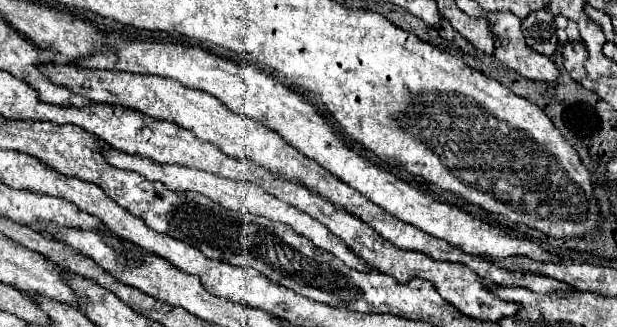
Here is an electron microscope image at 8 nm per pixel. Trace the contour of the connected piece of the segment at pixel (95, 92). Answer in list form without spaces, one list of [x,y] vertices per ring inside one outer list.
[[[46,63],[46,65],[38,65],[38,67],[56,85],[64,85],[72,93],[76,93],[76,95],[84,95],[84,97],[88,97],[94,103],[112,103],[112,105],[132,107],[132,109],[138,109],[138,111],[142,111],[142,113],[146,113],[146,115],[150,115],[154,119],[174,121],[174,123],[178,123],[184,129],[192,129],[198,139],[216,145],[228,157],[250,159],[250,161],[266,167],[266,171],[270,171],[274,175],[282,175],[284,179],[290,179],[294,183],[302,183],[304,187],[312,189],[314,193],[322,195],[324,199],[332,201],[336,207],[346,209],[348,213],[352,213],[356,217],[368,215],[368,219],[362,217],[364,223],[368,223],[374,231],[378,231],[378,235],[382,235],[386,241],[390,241],[392,245],[396,245],[400,249],[416,249],[416,251],[428,253],[432,259],[464,263],[476,275],[480,275],[482,279],[488,279],[488,281],[498,283],[498,285],[528,287],[528,289],[532,289],[536,293],[562,291],[562,289],[568,289],[570,287],[570,285],[566,285],[562,281],[556,281],[556,279],[550,279],[550,277],[500,269],[500,267],[492,265],[490,261],[486,261],[482,257],[474,257],[474,255],[464,253],[460,247],[454,247],[454,245],[446,243],[444,239],[438,239],[438,237],[426,235],[424,231],[418,231],[418,227],[414,227],[410,223],[402,223],[398,217],[394,217],[388,211],[380,209],[370,199],[366,199],[362,193],[354,191],[352,187],[348,187],[346,183],[342,183],[338,177],[330,175],[330,171],[326,171],[318,163],[306,159],[306,155],[302,155],[296,147],[286,145],[286,141],[274,129],[258,123],[258,121],[254,121],[250,117],[244,117],[244,115],[238,115],[238,113],[230,111],[226,105],[222,105],[210,93],[196,91],[196,89],[186,89],[186,87],[182,87],[174,79],[160,79],[160,77],[150,77],[150,75],[134,75],[134,73],[124,73],[124,71],[88,69],[88,67],[80,67],[80,65],[74,65],[74,63],[70,63],[70,65]]]

